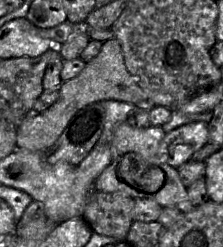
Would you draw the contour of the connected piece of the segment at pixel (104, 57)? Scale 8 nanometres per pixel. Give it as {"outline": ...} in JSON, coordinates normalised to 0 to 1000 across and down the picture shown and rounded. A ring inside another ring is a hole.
{"outline":[[[507,150],[471,170],[435,227],[386,255],[381,275],[336,316],[278,332],[265,352],[265,397],[215,441],[188,453],[139,449],[72,518],[76,603],[206,619],[265,563],[336,457],[422,413],[480,405],[605,421],[614,433],[691,433],[664,425],[664,393],[605,332],[570,283],[534,170]]]}

